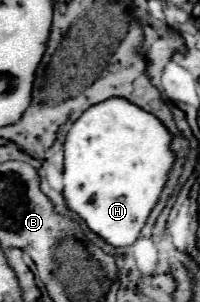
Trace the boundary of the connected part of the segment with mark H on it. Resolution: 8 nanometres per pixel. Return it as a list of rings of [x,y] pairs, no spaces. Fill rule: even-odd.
[[[108,99],[90,109],[86,109],[78,121],[70,127],[64,143],[64,189],[62,197],[66,199],[68,209],[78,213],[88,229],[102,237],[114,247],[132,245],[140,229],[144,227],[152,207],[156,205],[162,187],[166,185],[168,171],[174,163],[174,153],[170,151],[172,135],[168,129],[150,113],[134,107],[126,99]]]

